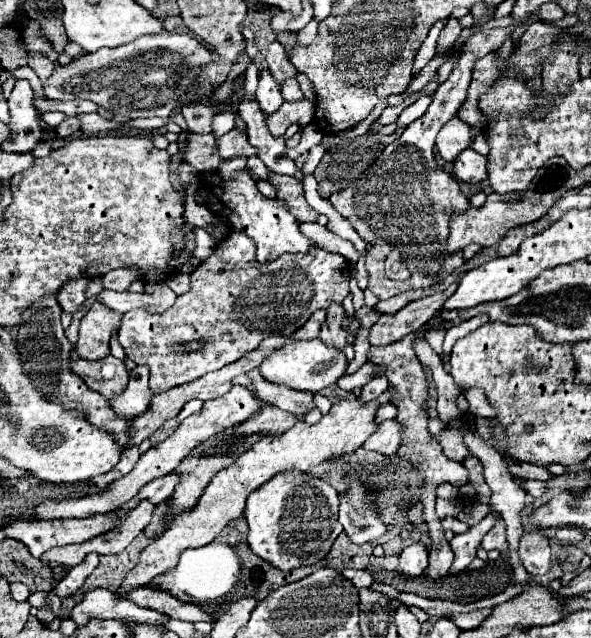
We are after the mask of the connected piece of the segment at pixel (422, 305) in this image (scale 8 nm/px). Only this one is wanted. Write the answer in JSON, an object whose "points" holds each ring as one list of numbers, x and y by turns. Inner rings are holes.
{"points":[[457,284,449,286,447,294,445,292,433,294,433,296,407,304,405,308,401,308,395,314,383,314,369,330,369,336,367,336,369,344,387,346,387,344,393,344,393,342,405,338,411,332,417,332,423,324,427,324,443,308,443,302,449,298,449,294,455,292,455,288,457,288]]}

